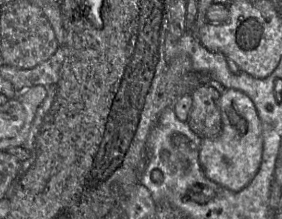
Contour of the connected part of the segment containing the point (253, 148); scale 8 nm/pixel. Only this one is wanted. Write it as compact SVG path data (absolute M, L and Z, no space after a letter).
M226 89L221 93L219 109L222 129L215 138L204 138L200 162L206 176L233 192L246 188L256 176L263 155L263 130L253 101L242 91Z

